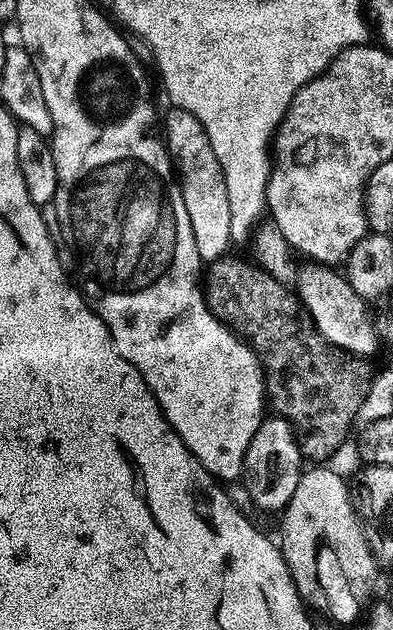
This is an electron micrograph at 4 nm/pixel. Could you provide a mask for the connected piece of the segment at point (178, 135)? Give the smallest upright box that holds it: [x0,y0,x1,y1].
[165,106,233,264]

